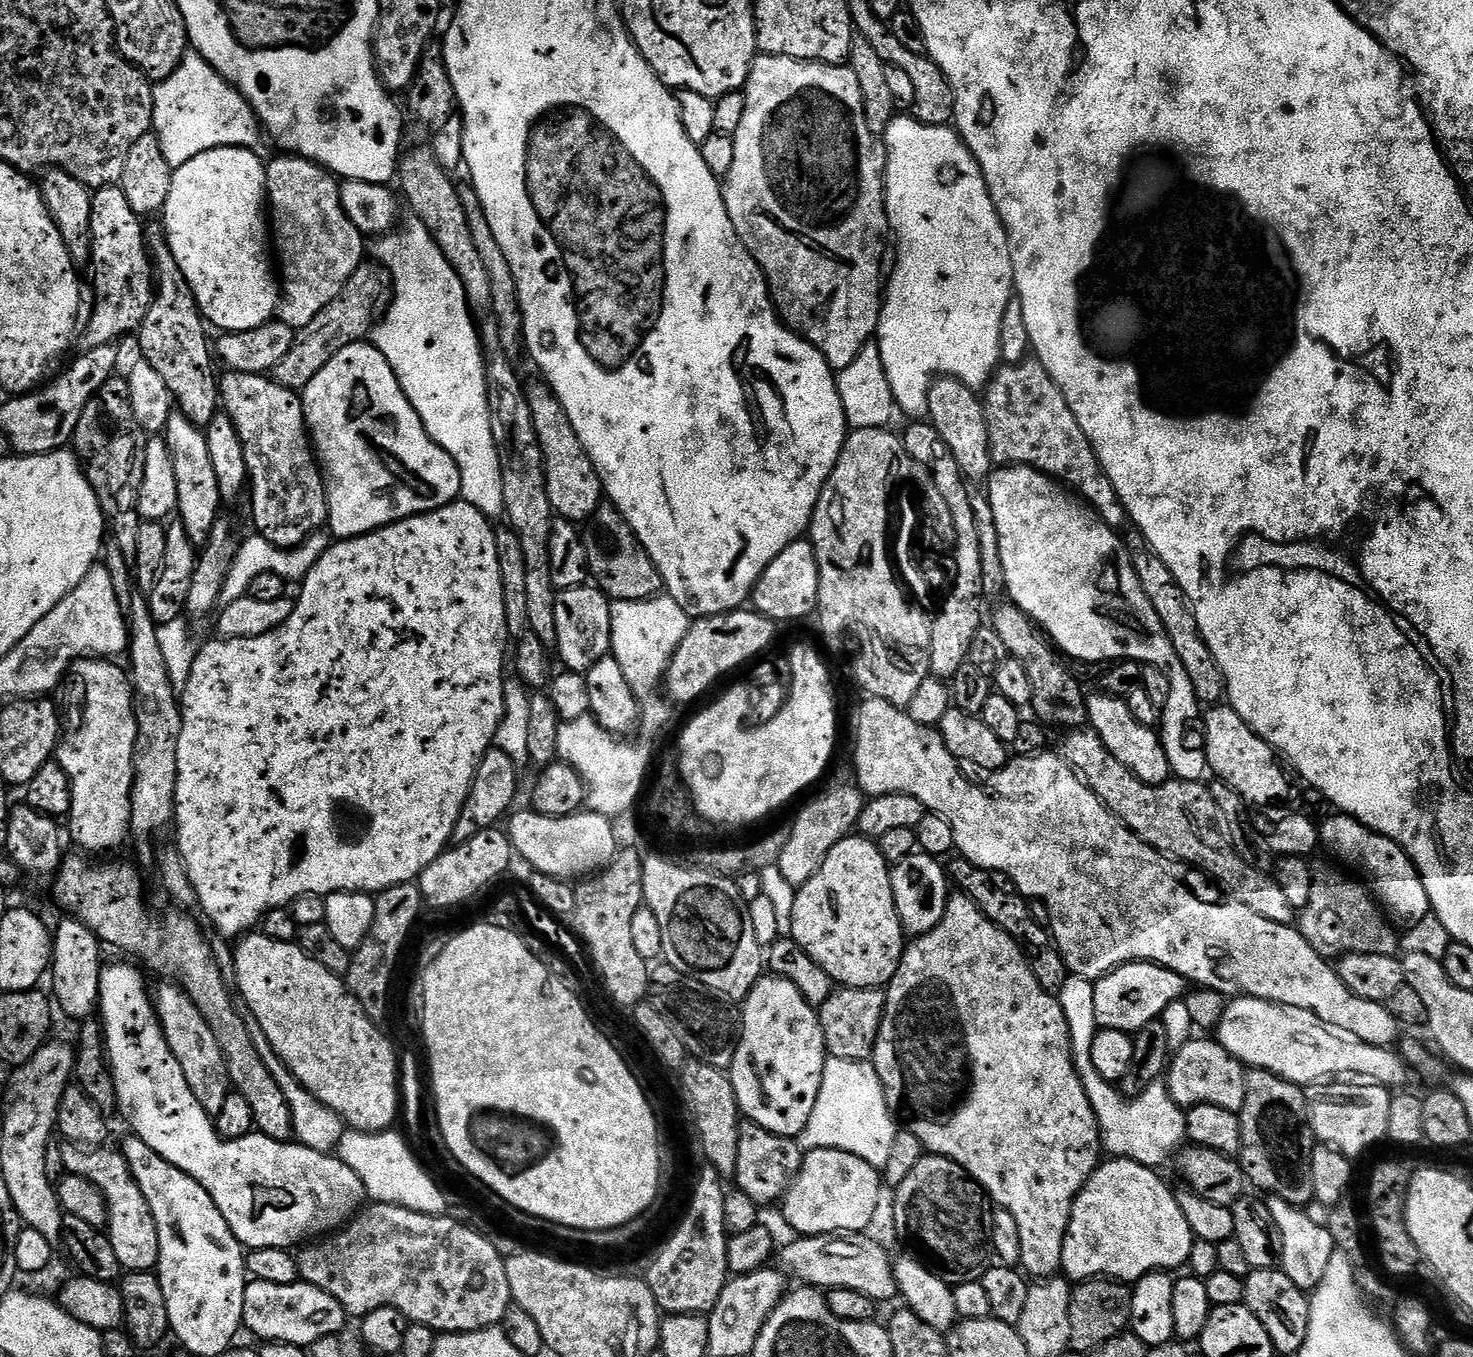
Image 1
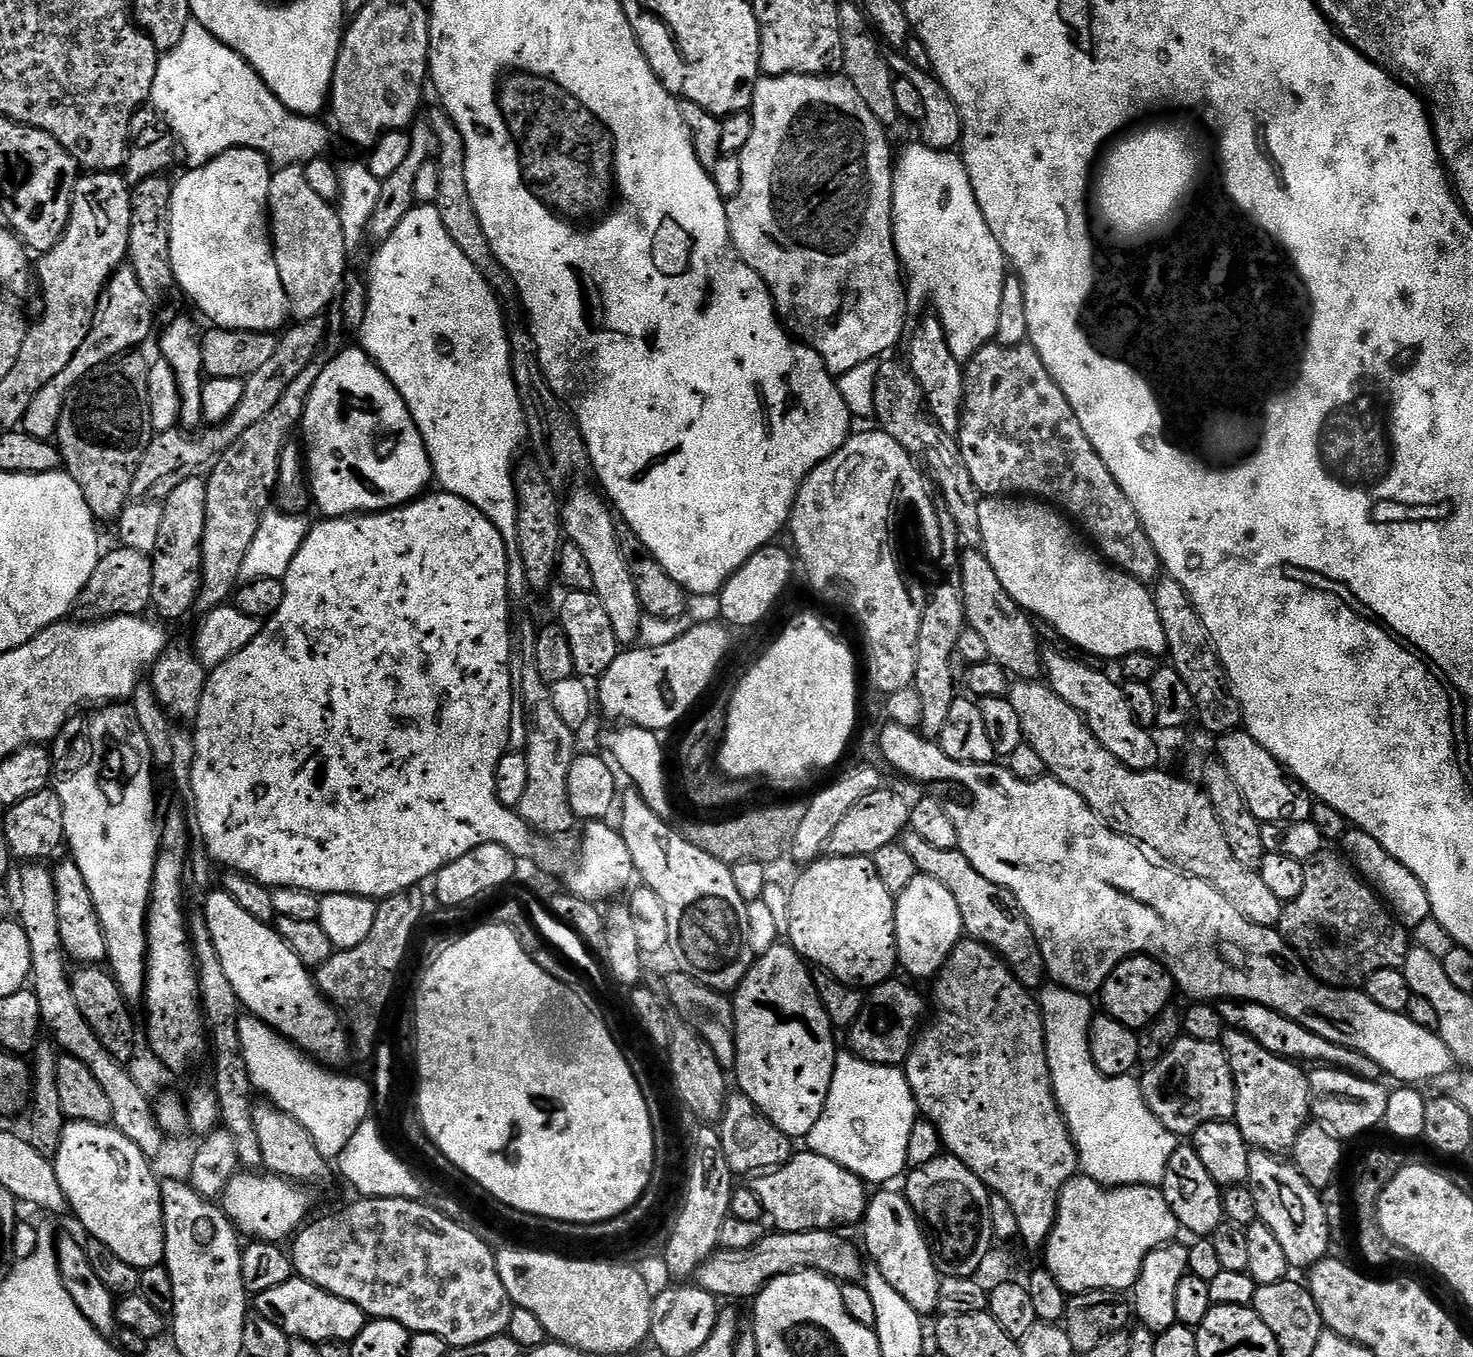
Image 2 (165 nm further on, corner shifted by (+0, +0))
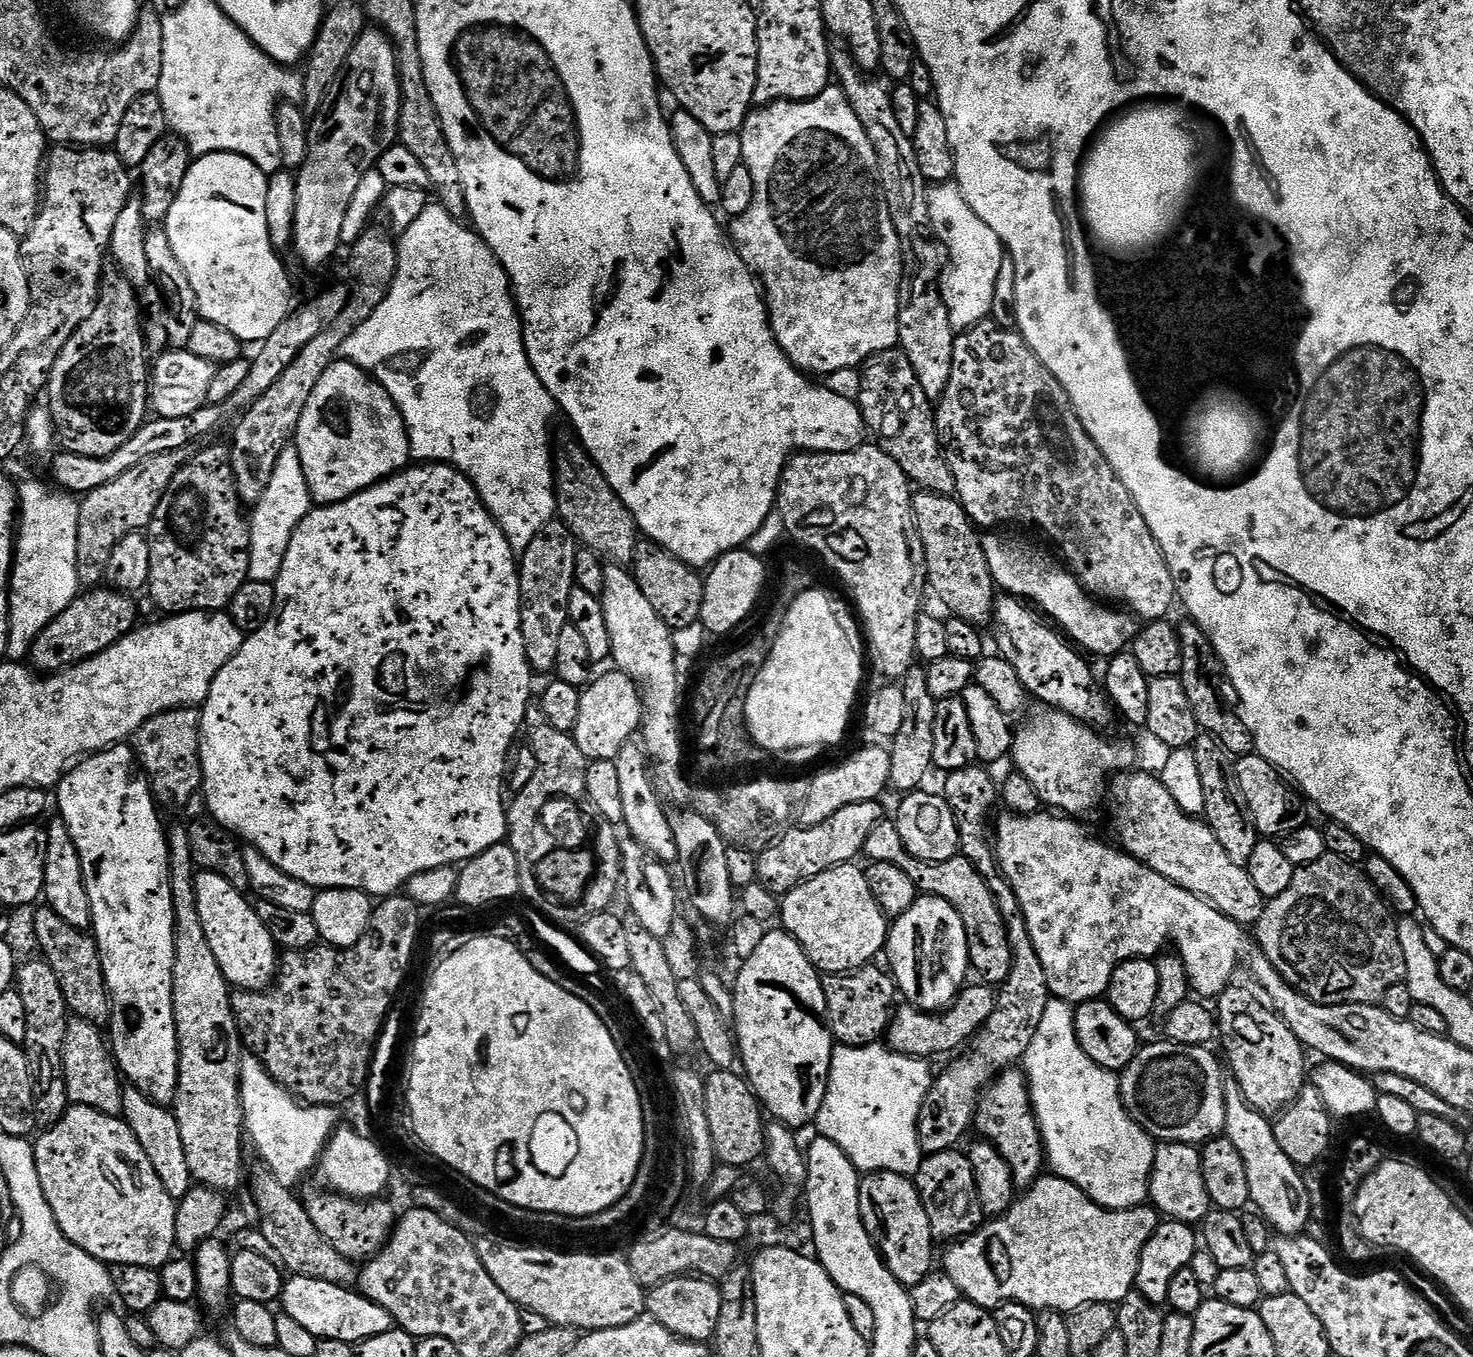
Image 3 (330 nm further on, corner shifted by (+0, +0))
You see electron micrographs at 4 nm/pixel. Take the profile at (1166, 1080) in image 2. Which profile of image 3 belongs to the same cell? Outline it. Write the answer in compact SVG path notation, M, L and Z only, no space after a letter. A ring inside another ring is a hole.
M1171 1042L1163 1043L1145 1043L1137 1051L1136 1056L1120 1076L1120 1096L1124 1100L1125 1108L1131 1110L1136 1124L1142 1126L1153 1140L1169 1144L1203 1146L1223 1133L1226 1122L1226 1094L1224 1093L1226 1072L1222 1067L1221 1057L1217 1053L1216 1057L1211 1052L1213 1049L1208 1046L1199 1048Z

